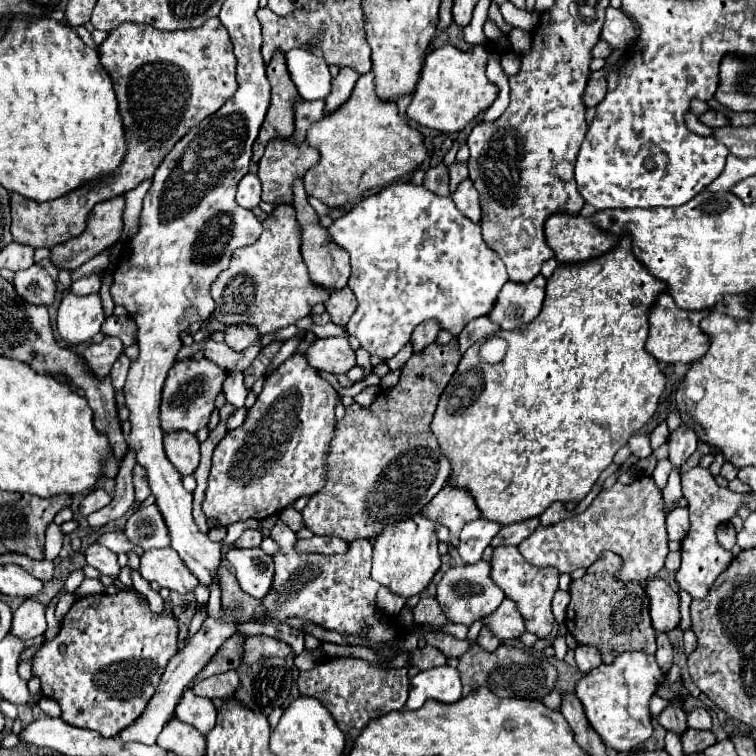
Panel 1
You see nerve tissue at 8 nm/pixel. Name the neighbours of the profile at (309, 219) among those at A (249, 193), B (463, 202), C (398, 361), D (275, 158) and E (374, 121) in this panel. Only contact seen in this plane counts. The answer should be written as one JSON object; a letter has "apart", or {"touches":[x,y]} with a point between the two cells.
{"A":"apart","B":"apart","C":"apart","D":{"touches":[291,187]},"E":{"touches":[304,187]}}

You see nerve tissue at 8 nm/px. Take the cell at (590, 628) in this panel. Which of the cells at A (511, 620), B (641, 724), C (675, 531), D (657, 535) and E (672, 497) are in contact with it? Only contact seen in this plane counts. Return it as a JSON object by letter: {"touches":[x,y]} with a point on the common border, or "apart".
{"A":"apart","B":{"touches":[626,651]},"C":"apart","D":{"touches":[618,569]},"E":"apart"}

